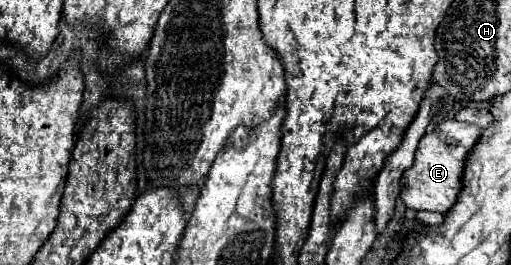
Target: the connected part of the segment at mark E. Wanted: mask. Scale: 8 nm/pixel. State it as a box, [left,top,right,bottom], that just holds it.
[401,119,481,215]

